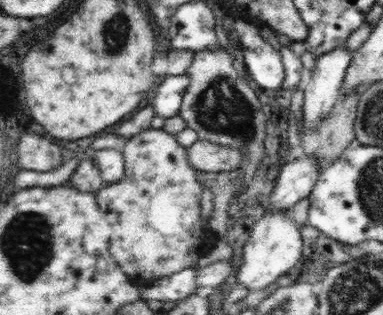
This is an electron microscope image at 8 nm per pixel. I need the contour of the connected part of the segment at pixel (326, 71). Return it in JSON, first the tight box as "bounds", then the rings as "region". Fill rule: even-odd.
{"bounds":[304,43,353,129],"region":[[[345,43],[321,55],[311,70],[312,76],[304,97],[304,129],[316,127],[326,117],[341,95],[346,70],[351,66],[353,51]]]}

